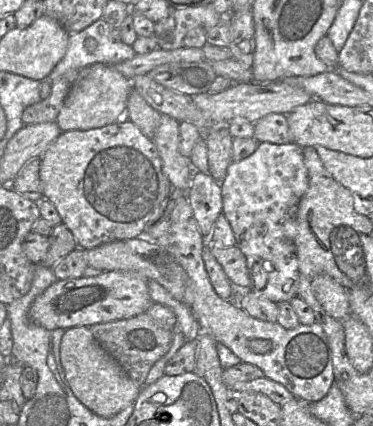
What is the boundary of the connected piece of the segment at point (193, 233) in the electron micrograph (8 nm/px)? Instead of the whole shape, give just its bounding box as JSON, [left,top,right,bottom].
[156,195,334,403]

